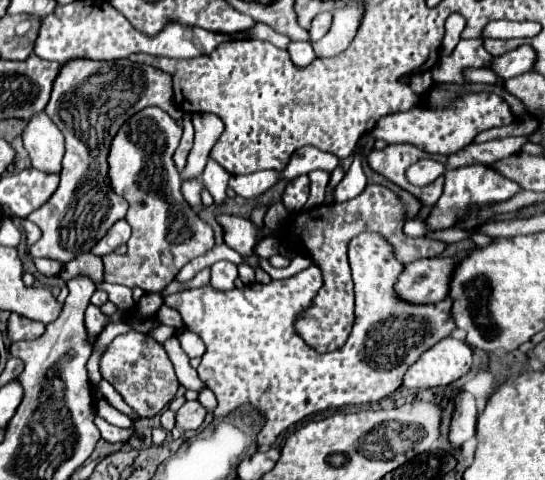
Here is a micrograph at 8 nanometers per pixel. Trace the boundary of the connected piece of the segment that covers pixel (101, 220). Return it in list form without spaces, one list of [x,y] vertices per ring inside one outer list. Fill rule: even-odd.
[[[75,59],[61,67],[45,111],[65,135],[65,157],[57,191],[47,203],[43,203],[43,207],[29,215],[29,219],[43,231],[41,239],[29,251],[33,259],[45,257],[65,265],[81,253],[89,253],[95,243],[109,231],[109,227],[125,217],[127,201],[115,195],[109,185],[107,151],[119,127],[131,115],[145,109],[145,105],[157,105],[175,119],[183,115],[181,109],[173,103],[169,73],[131,63],[129,59]]]

